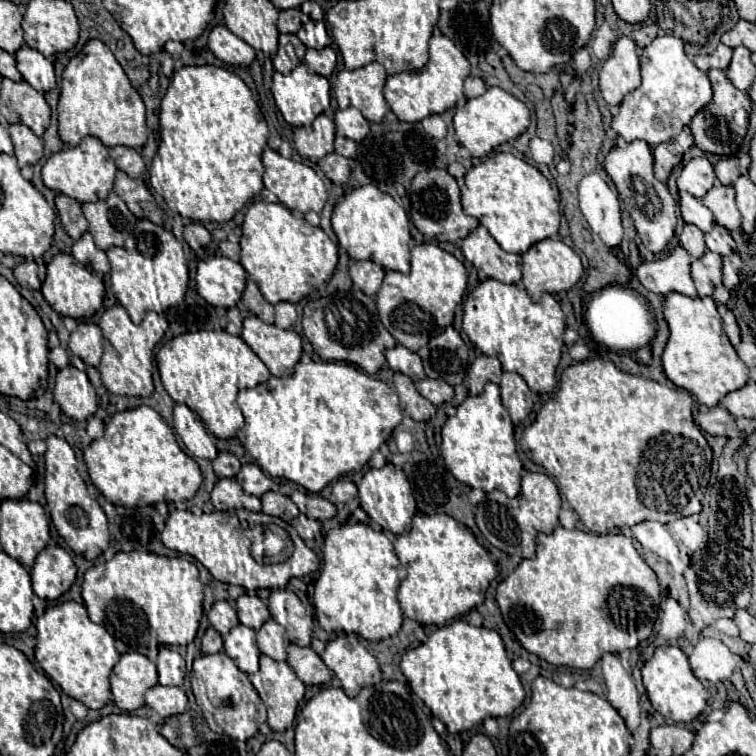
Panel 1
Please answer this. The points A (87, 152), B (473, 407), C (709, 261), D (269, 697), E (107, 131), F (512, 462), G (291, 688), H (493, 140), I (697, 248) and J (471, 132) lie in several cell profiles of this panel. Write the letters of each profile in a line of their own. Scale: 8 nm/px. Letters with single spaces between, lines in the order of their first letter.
A
B F
C
D G
E
H J
I

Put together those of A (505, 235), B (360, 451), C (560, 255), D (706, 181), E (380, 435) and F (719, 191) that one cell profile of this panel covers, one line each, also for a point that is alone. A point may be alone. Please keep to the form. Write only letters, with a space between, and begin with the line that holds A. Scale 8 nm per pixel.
A
B E
C
D
F

